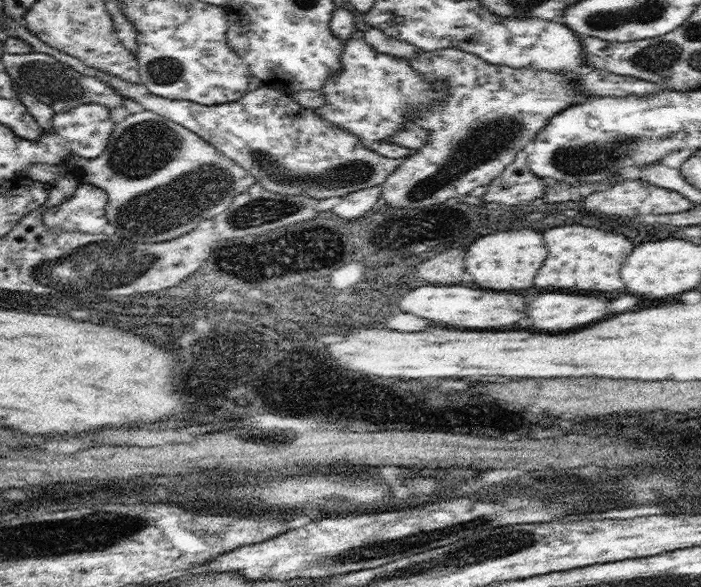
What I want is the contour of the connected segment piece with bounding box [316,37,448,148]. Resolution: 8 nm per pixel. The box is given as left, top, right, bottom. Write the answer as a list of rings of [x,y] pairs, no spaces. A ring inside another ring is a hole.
[[[364,37],[346,41],[340,63],[340,71],[328,77],[322,85],[320,93],[326,98],[326,103],[316,109],[316,114],[322,120],[332,122],[336,128],[352,132],[370,148],[404,128],[404,124],[409,122],[406,110],[424,112],[426,104],[442,100],[448,90],[446,81],[426,81],[426,75],[416,71],[408,60],[376,52]]]

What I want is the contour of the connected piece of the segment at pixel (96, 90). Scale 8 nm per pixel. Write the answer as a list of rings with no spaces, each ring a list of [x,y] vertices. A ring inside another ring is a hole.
[[[4,51],[1,62],[4,63],[6,71],[8,71],[16,86],[24,88],[28,94],[36,96],[38,100],[48,104],[49,107],[54,109],[55,113],[70,111],[70,109],[86,103],[100,103],[112,110],[126,102],[126,98],[120,92],[110,88],[110,84],[102,82],[98,76],[80,74],[47,54],[34,51],[12,54]]]

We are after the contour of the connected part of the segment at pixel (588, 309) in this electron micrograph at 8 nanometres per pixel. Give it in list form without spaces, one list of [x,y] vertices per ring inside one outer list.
[[[538,294],[526,304],[530,326],[538,332],[570,332],[604,318],[610,300],[602,294]]]

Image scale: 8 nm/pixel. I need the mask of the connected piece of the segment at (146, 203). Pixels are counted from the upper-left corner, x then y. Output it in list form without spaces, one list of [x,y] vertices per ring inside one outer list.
[[[152,111],[128,114],[126,119],[115,123],[114,130],[104,152],[88,159],[68,155],[64,160],[68,173],[81,183],[104,189],[107,196],[105,213],[110,230],[123,241],[156,243],[172,240],[192,231],[200,221],[211,219],[229,208],[234,196],[256,183],[250,171],[228,158],[195,132],[184,128]]]

